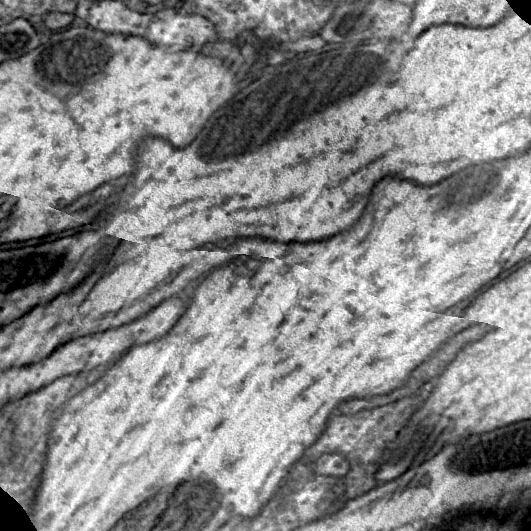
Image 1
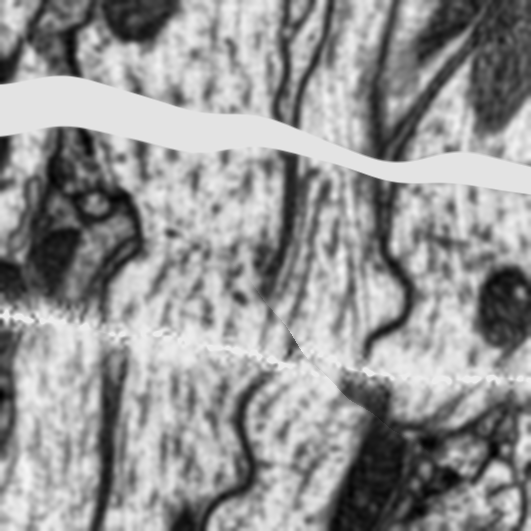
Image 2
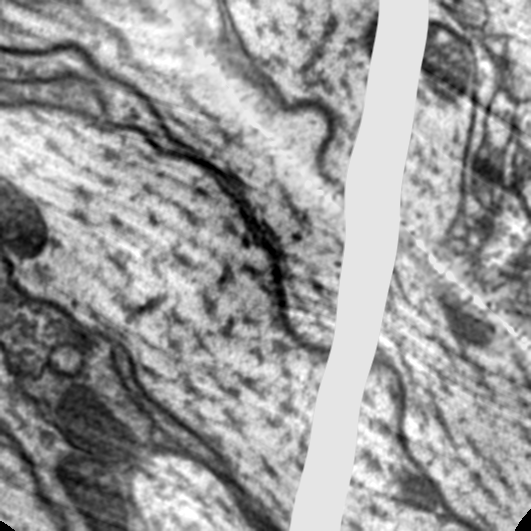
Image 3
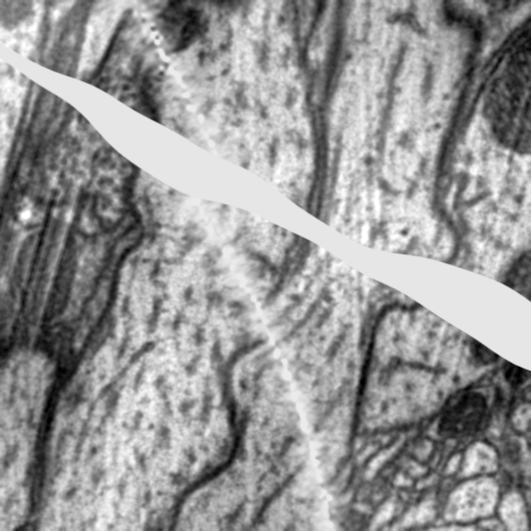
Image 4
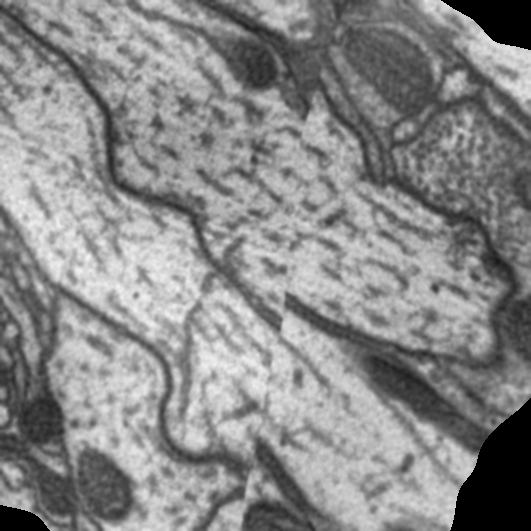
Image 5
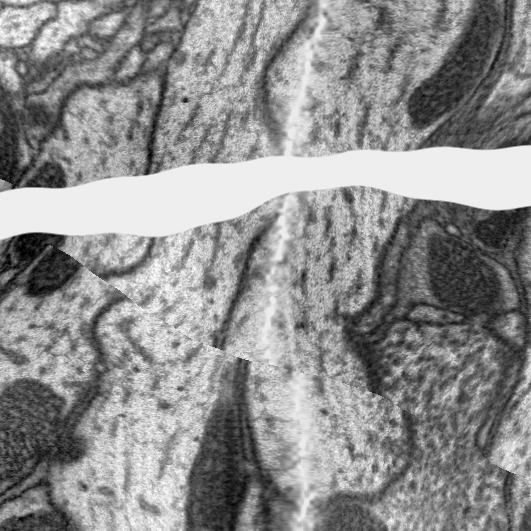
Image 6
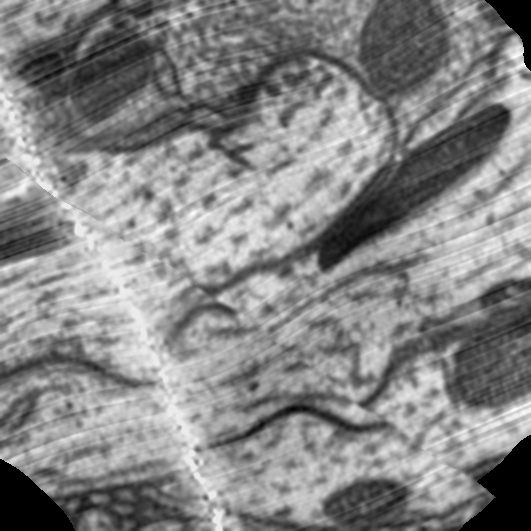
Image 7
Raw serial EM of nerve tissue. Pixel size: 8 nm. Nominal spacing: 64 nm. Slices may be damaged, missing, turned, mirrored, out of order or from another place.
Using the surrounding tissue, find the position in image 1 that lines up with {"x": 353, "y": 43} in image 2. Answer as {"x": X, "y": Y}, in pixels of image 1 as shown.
{"x": 60, "y": 319}

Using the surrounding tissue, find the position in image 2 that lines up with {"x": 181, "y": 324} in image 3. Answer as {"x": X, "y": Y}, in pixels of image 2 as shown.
{"x": 197, "y": 276}

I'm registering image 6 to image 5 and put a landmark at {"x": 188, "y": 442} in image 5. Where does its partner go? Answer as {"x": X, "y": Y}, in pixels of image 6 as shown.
{"x": 111, "y": 326}

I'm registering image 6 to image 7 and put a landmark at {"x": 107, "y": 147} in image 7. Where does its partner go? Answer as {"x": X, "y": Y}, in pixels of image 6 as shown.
{"x": 403, "y": 219}

